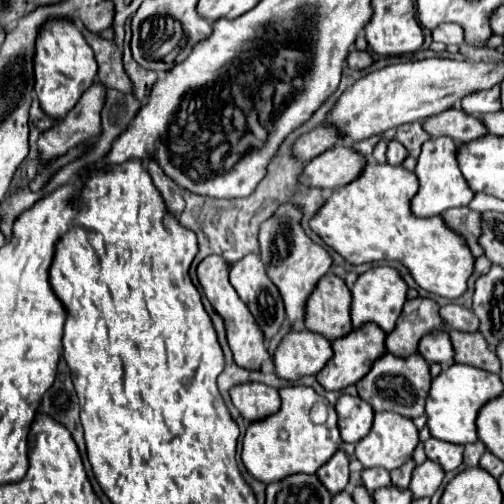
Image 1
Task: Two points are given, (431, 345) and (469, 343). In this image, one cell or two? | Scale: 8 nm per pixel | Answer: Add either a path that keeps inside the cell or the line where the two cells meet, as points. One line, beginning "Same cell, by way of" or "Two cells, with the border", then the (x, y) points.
Two cells, with the border (448, 332), (450, 335), (450, 340), (452, 341), (454, 347), (455, 363)

